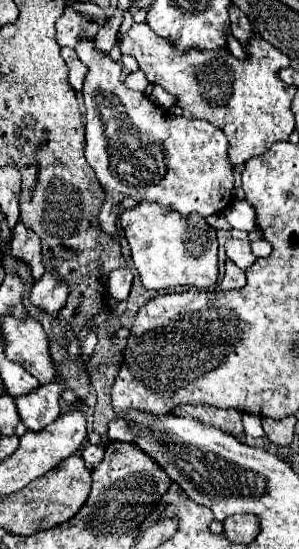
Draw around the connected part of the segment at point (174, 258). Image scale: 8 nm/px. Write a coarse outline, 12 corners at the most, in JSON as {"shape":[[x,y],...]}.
{"shape":[[142,201],[120,227],[146,289],[208,289],[216,229]]}

